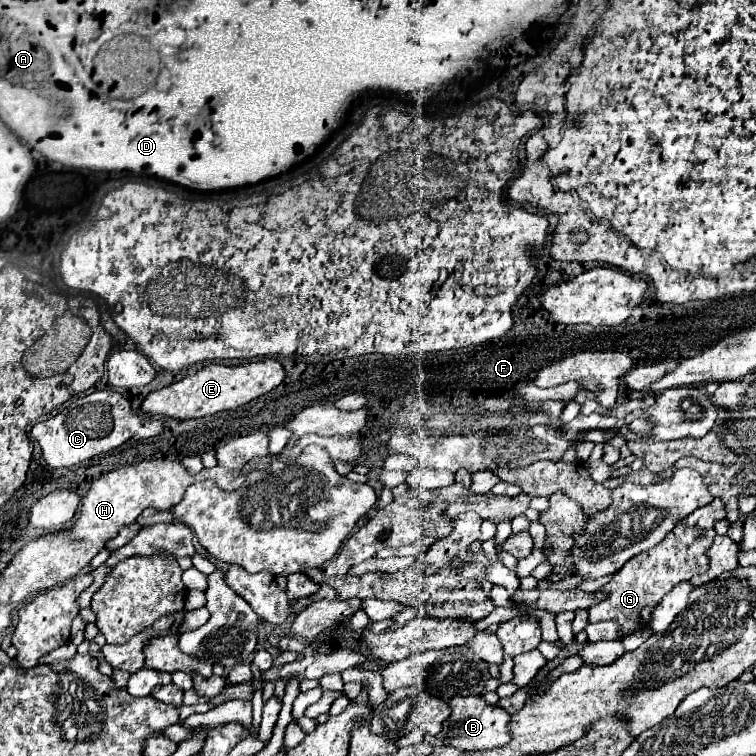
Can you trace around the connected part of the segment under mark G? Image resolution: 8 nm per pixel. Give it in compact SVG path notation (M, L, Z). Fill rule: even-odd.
M712 500L712 504L696 508L686 518L680 518L676 522L676 526L666 534L666 538L658 546L630 558L614 574L614 578L602 588L602 592L606 592L608 598L592 606L592 608L598 608L598 614L596 614L596 610L590 610L592 622L616 620L618 622L618 638L624 638L624 636L630 636L642 628L648 628L648 624L652 620L652 612L664 594L668 594L676 584L688 582L692 576L704 574L708 570L706 550L710 548L710 544L716 536L714 522L722 520L722 516L726 516L722 502ZM700 530L704 530L704 536L698 534Z

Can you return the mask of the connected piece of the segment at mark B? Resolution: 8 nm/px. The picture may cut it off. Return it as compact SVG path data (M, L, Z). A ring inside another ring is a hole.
M482 696L452 698L450 708L452 708L452 716L450 716L450 720L446 720L444 728L438 734L438 738L446 746L454 746L458 750L470 752L470 750L490 750L490 748L498 748L498 746L508 744L510 734L508 734L506 724L510 720L510 714L502 712L502 708L488 706Z

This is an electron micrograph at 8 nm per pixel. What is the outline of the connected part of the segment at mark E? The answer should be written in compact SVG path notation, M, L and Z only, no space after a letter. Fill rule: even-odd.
M274 358L246 362L240 366L208 364L208 366L200 368L196 374L190 374L190 376L182 378L180 382L174 382L170 386L146 396L146 400L142 402L142 412L152 414L152 416L180 418L180 420L204 418L204 416L212 416L216 412L244 406L244 404L252 402L254 398L274 390L278 384L284 382L284 378L286 378L284 366Z

